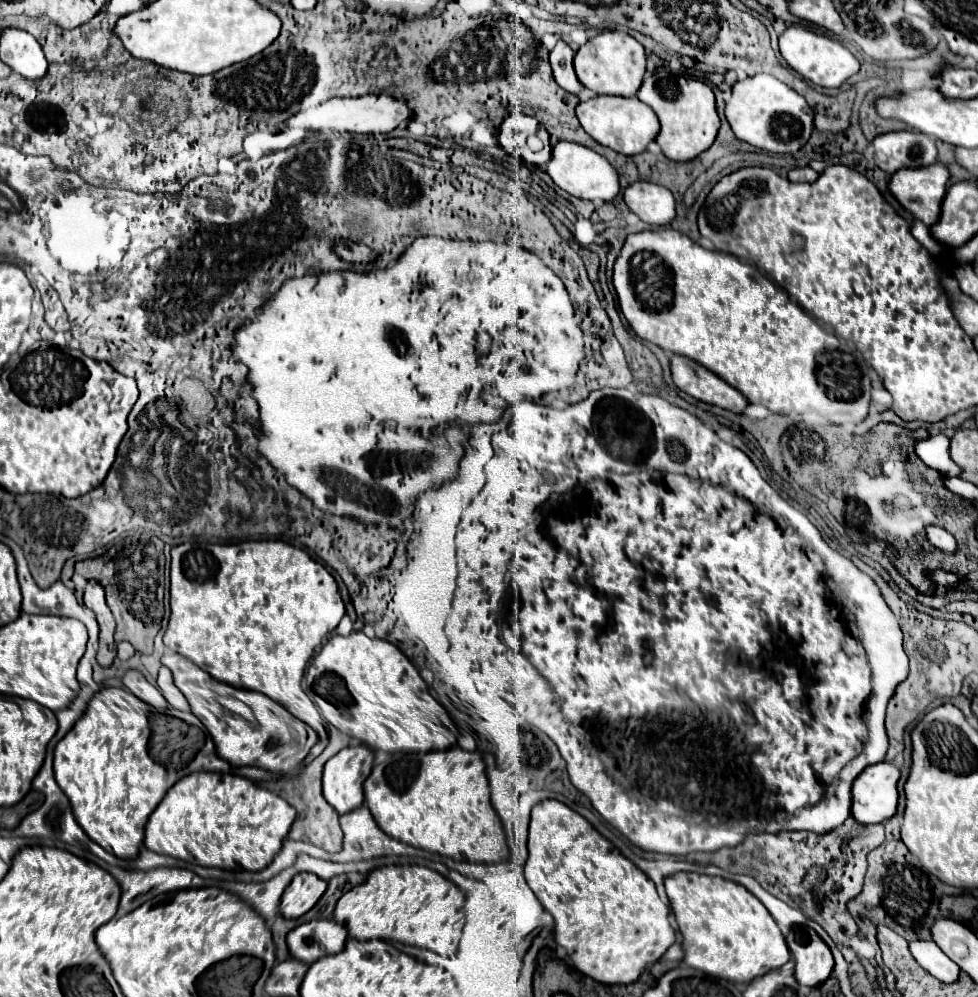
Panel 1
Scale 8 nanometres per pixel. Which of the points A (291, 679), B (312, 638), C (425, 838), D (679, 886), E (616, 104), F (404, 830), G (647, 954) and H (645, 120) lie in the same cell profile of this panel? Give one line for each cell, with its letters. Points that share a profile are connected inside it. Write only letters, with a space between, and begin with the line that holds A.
A B
C F
D
E H
G

